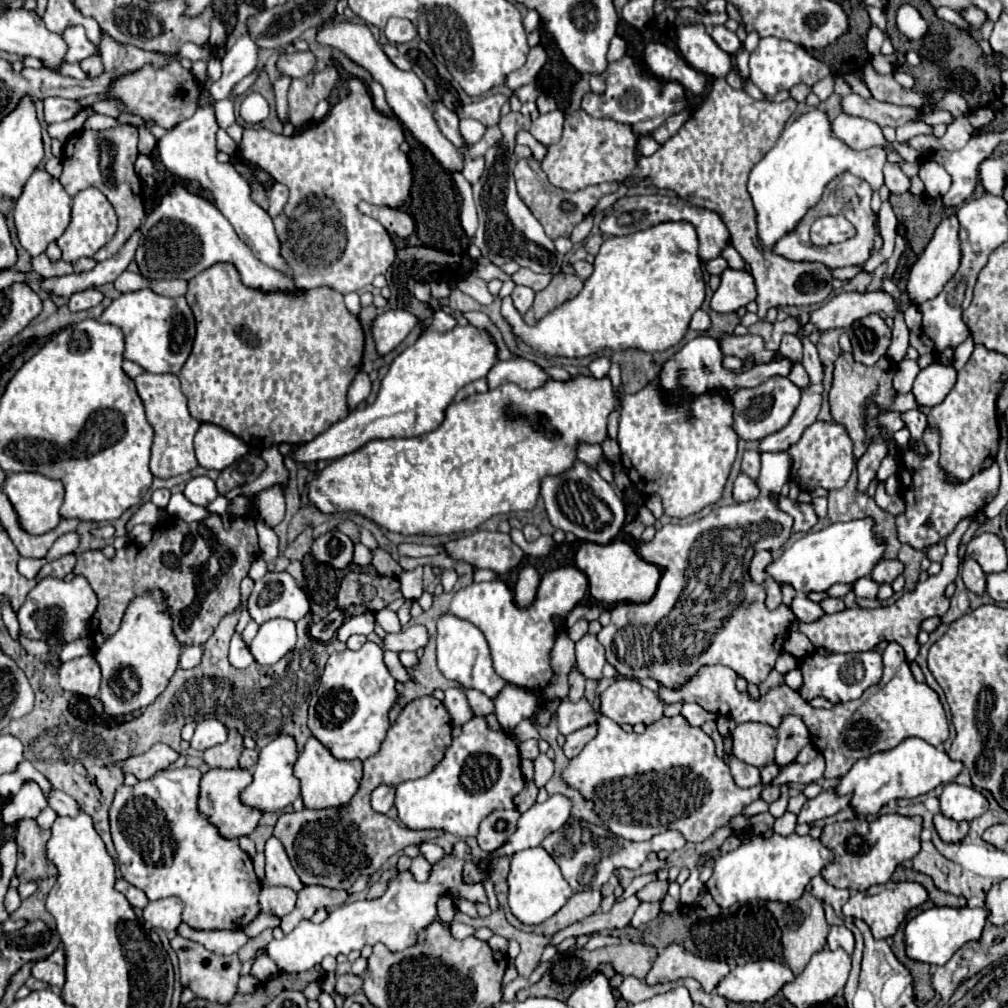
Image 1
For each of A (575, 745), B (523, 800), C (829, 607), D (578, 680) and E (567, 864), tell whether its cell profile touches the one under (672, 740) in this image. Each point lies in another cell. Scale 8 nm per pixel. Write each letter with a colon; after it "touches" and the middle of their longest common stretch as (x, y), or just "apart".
A: touches (588, 741)
B: apart
C: apart
D: touches (573, 700)
E: touches (646, 839)

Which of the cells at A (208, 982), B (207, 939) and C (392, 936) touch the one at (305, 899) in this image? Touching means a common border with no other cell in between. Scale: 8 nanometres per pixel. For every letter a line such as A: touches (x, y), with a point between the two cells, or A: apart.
A: apart
B: apart
C: touches (298, 925)

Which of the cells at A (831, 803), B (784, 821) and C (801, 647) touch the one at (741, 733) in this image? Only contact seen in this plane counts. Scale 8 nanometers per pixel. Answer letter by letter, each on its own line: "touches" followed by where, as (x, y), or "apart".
A: apart
B: apart
C: apart

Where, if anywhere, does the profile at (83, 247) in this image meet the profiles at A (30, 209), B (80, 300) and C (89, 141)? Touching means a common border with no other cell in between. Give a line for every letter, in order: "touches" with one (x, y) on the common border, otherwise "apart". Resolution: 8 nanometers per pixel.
A: touches (69, 220)
B: apart
C: touches (111, 205)

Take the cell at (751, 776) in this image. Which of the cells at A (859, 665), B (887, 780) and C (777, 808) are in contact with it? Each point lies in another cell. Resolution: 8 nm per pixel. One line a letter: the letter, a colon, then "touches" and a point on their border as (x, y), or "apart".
A: apart
B: apart
C: apart

